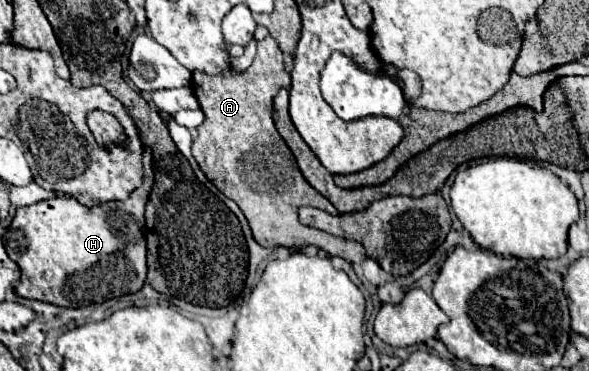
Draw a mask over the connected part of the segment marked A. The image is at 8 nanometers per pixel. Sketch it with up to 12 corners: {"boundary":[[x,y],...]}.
{"boundary":[[277,41],[247,71],[193,71],[193,157],[263,247],[363,245],[307,227],[339,213],[273,125],[291,85]]}

